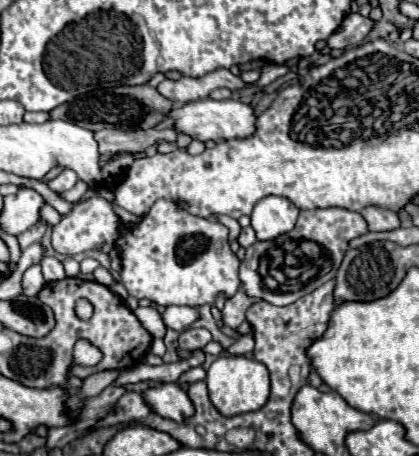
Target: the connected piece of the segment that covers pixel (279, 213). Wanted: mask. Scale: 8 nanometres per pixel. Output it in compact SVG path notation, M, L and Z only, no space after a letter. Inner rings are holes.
M264 197L252 211L252 229L260 241L276 239L294 229L300 209L286 197Z

